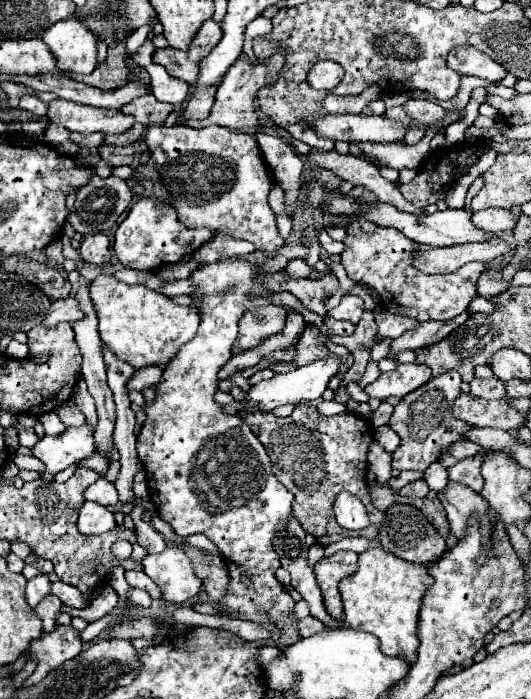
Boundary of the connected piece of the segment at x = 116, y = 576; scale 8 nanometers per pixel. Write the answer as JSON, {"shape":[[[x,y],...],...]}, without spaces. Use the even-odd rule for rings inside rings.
{"shape":[[[121,565],[113,567],[113,571],[109,573],[109,585],[111,585],[111,587],[117,591],[117,595],[119,595],[119,597],[125,601],[125,595],[127,595],[129,585],[127,585],[127,581],[125,581],[123,573],[125,573],[125,569],[123,569]]]}

